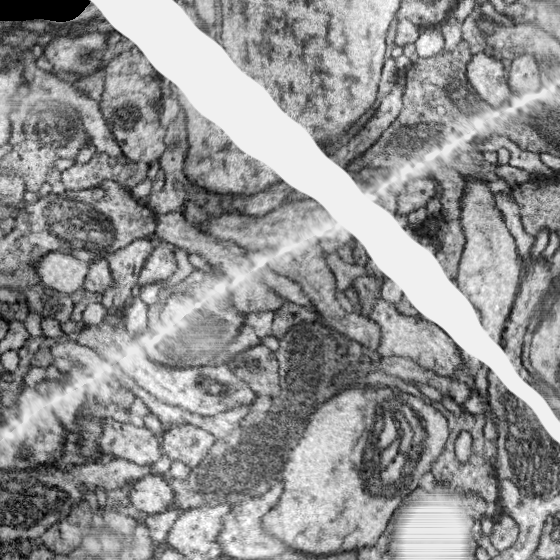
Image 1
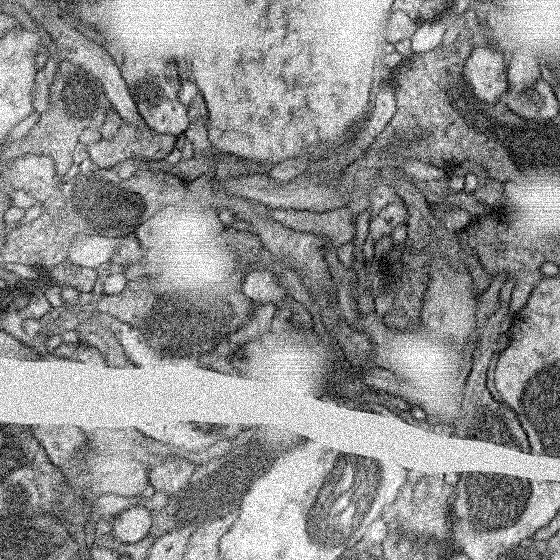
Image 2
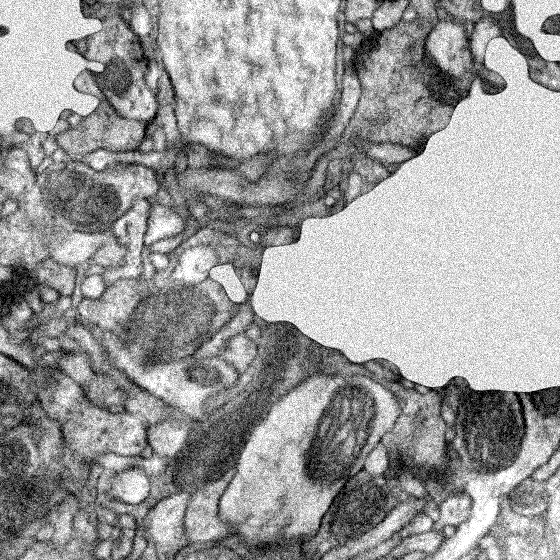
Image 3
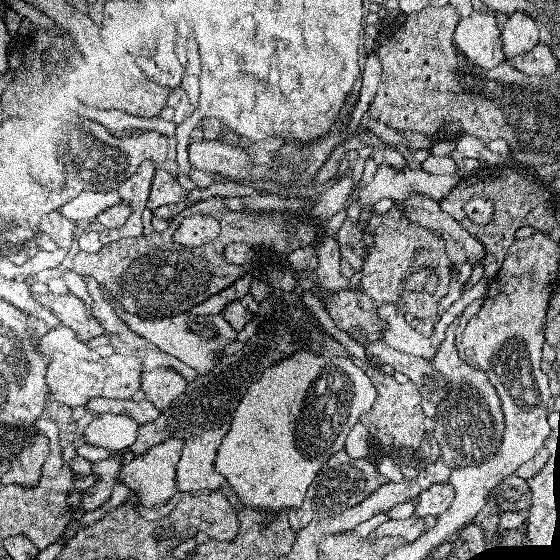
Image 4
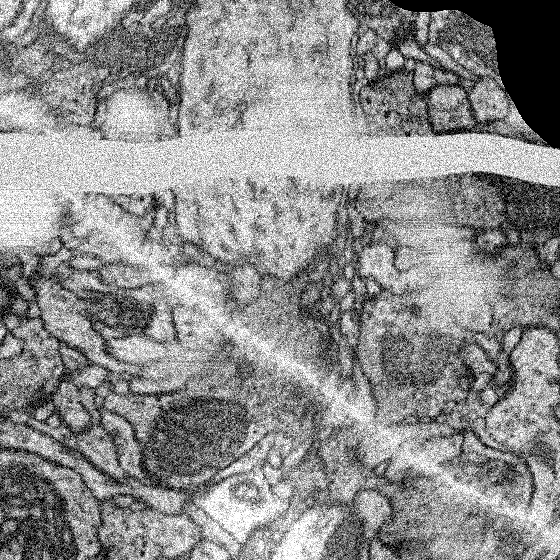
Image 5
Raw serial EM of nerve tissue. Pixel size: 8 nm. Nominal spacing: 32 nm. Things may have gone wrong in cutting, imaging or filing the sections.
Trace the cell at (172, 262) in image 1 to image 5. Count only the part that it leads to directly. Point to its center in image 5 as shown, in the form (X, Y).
(196, 334)

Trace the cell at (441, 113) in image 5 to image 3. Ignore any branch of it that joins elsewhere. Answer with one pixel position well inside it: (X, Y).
(446, 43)

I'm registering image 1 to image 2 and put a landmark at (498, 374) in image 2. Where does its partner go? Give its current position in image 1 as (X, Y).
(533, 351)

